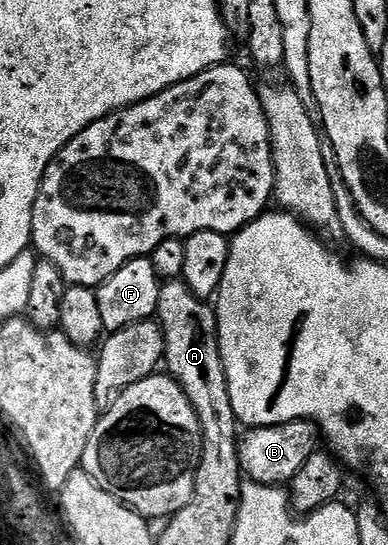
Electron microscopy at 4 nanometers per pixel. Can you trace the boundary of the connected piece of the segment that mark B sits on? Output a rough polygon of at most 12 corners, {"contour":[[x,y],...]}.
{"contour":[[312,420],[250,428],[243,473],[289,485],[320,444]]}

